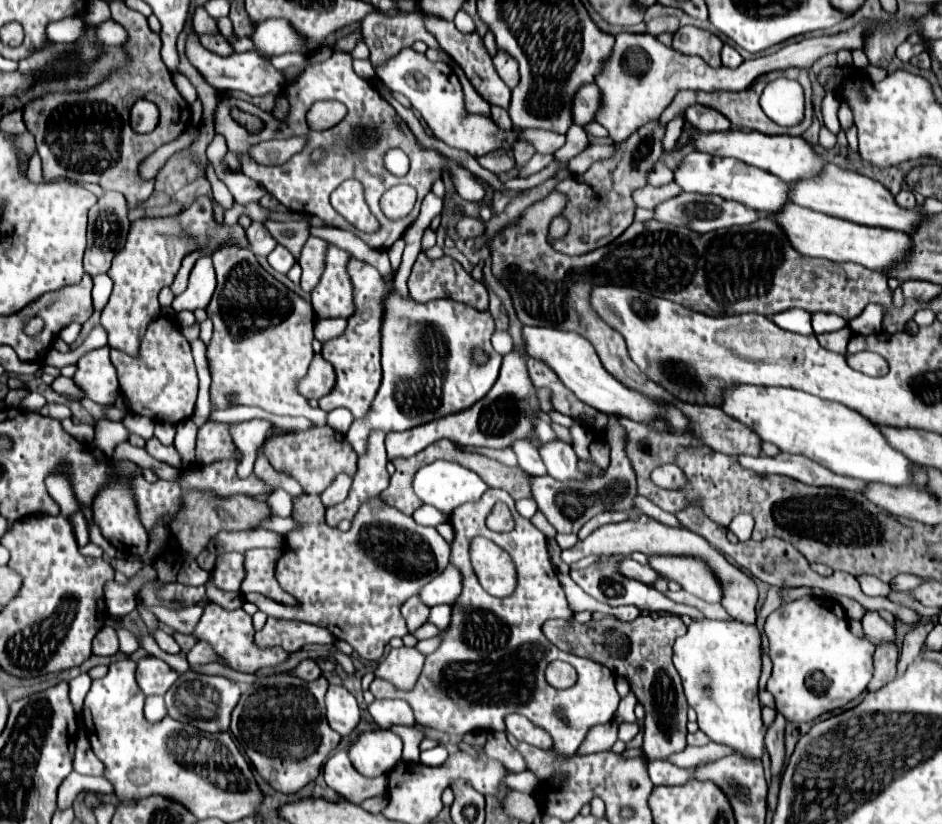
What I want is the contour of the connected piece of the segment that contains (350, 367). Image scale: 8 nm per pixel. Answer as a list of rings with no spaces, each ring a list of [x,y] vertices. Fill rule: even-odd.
[[[350,257],[348,263],[350,281],[354,281],[354,315],[348,317],[346,331],[338,339],[328,339],[322,345],[322,355],[330,361],[336,369],[338,385],[332,389],[330,395],[320,399],[320,409],[332,411],[336,407],[344,407],[352,413],[352,417],[362,419],[368,415],[374,395],[382,381],[380,369],[380,325],[382,325],[382,301],[388,293],[386,285],[382,283],[382,275],[376,267]]]

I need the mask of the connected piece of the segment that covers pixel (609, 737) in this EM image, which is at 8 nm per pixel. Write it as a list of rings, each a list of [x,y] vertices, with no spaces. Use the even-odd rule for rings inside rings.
[[[610,721],[606,725],[596,725],[588,731],[586,739],[582,741],[582,747],[578,753],[588,755],[588,753],[600,753],[600,751],[610,751],[612,745],[618,739],[618,723]]]

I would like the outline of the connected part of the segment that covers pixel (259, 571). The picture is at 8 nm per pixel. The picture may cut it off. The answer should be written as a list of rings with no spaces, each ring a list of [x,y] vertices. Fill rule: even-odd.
[[[250,549],[246,551],[246,579],[242,583],[242,593],[262,593],[278,603],[296,605],[296,599],[279,587],[275,579],[275,565],[282,549]]]

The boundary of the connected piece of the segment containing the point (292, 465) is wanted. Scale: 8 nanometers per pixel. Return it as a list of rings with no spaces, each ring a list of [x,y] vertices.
[[[310,427],[306,431],[296,431],[296,433],[282,433],[282,435],[272,435],[260,449],[258,455],[264,455],[270,465],[276,471],[282,471],[290,477],[294,477],[304,493],[316,493],[320,495],[338,473],[356,473],[356,451],[346,443],[346,437],[332,427]]]

